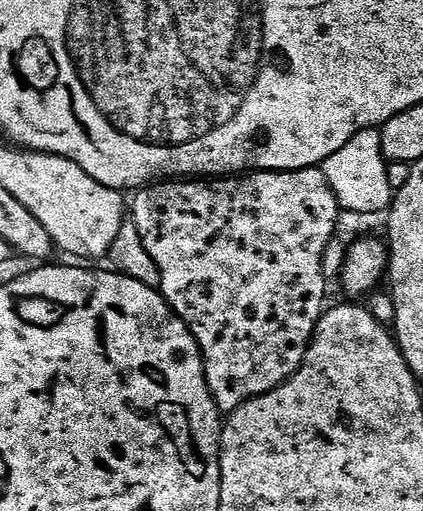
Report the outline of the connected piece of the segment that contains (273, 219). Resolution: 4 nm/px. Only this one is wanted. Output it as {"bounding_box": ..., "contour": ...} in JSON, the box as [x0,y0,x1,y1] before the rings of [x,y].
{"bounding_box":[130,168,342,414],"contour":[[[323,168],[249,171],[243,175],[228,175],[223,179],[164,179],[159,183],[143,186],[133,197],[136,198],[130,201],[130,220],[136,225],[146,251],[161,272],[160,292],[163,293],[168,306],[186,323],[186,327],[198,343],[204,360],[206,383],[221,414],[232,413],[247,401],[266,395],[284,381],[290,380],[299,371],[304,356],[307,355],[307,349],[312,343],[312,336],[315,335],[320,317],[326,311],[326,304],[324,305],[326,282],[322,255],[327,245],[332,242],[332,238],[337,236],[336,224],[339,223],[340,217],[342,218],[340,204],[336,201],[334,191],[330,191],[330,183],[326,183]]]}

